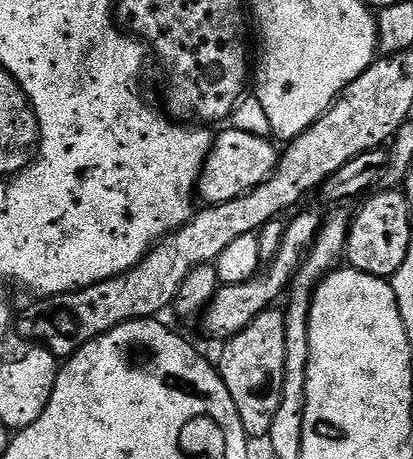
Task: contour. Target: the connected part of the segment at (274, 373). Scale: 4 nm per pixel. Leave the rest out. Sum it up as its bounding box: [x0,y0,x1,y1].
[218,308,286,438]

